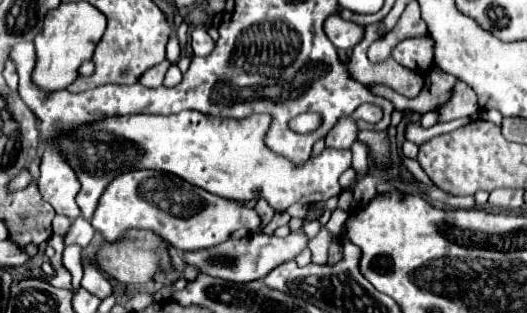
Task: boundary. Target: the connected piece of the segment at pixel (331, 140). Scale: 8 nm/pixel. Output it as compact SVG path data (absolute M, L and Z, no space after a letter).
M350 115L348 119L340 119L340 123L332 127L332 131L326 135L326 145L346 149L346 147L352 147L352 143L356 141L356 135L358 135L356 117Z

